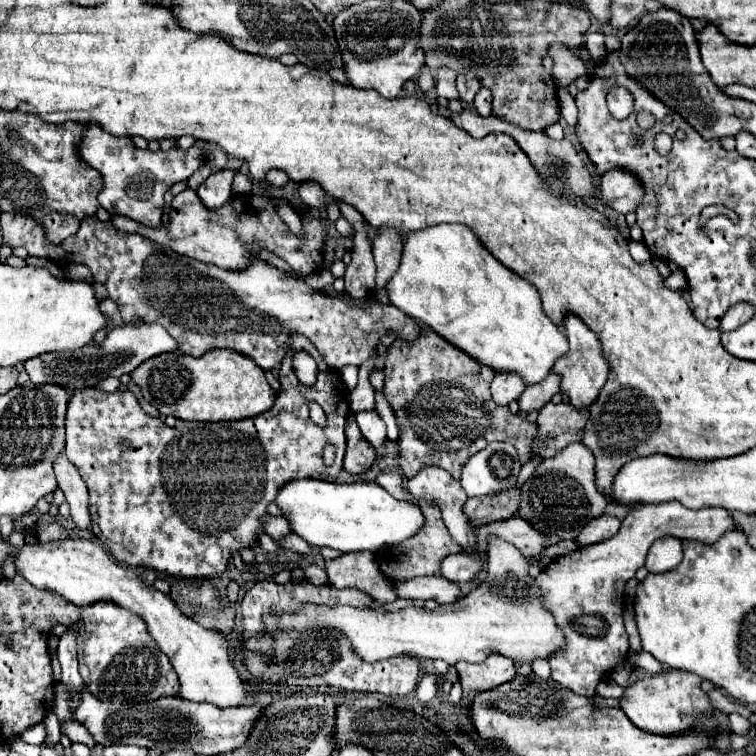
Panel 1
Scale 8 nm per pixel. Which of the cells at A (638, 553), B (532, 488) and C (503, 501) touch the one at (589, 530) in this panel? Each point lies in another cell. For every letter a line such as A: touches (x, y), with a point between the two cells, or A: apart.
A: touches (604, 540)
B: touches (586, 524)
C: apart

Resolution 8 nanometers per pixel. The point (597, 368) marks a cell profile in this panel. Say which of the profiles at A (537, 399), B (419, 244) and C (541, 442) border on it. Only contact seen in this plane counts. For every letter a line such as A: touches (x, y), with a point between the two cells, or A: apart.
A: touches (559, 380)
B: touches (568, 349)
C: touches (576, 407)

